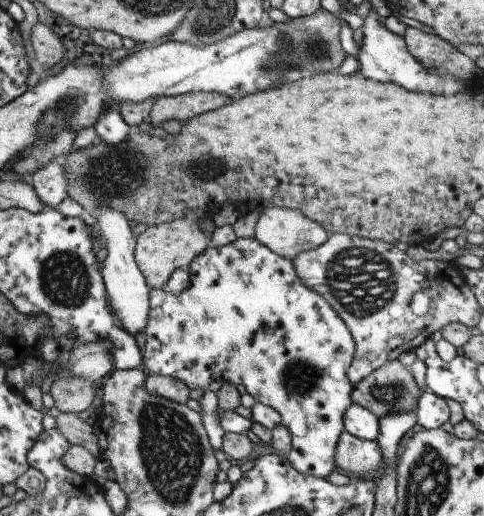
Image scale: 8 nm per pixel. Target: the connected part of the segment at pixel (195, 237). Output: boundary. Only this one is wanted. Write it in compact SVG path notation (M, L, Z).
M189 216L160 225L152 224L137 237L136 261L151 289L163 289L177 269L188 269L191 262L211 246L211 240L205 237L197 219Z

